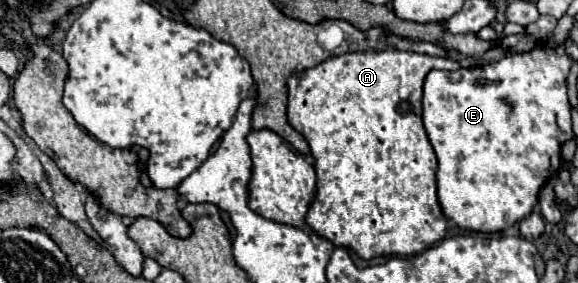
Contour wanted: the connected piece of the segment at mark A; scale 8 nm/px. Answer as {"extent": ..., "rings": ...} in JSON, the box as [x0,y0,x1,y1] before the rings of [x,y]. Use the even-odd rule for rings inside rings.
{"extent":[287,46,505,258],"rings":[[[495,46],[487,50],[481,58],[463,58],[459,62],[453,62],[449,58],[437,58],[437,56],[427,56],[427,54],[415,54],[415,52],[401,52],[401,50],[367,50],[367,52],[357,52],[357,54],[341,54],[341,56],[331,56],[325,62],[321,62],[315,68],[297,72],[289,78],[289,102],[287,102],[287,116],[289,124],[301,132],[309,144],[311,156],[315,158],[315,174],[317,174],[317,194],[313,202],[309,204],[305,222],[311,228],[313,234],[319,238],[325,238],[333,242],[333,246],[341,246],[347,250],[353,250],[359,258],[373,258],[373,256],[411,256],[427,250],[435,242],[439,242],[445,232],[447,232],[447,218],[441,212],[441,206],[437,202],[437,186],[435,186],[435,172],[437,172],[437,158],[433,152],[433,146],[425,134],[423,120],[421,120],[421,94],[423,94],[423,78],[427,76],[429,70],[439,68],[439,70],[457,70],[457,68],[471,68],[471,66],[481,66],[487,62],[495,62],[505,56],[505,50],[501,46]]]}

